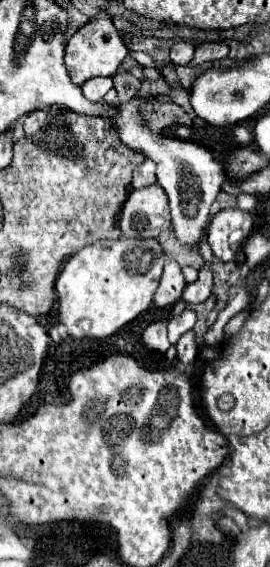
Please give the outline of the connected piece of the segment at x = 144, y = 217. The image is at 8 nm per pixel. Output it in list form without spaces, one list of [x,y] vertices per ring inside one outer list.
[[[160,184],[132,190],[128,200],[124,202],[122,214],[120,214],[122,236],[126,236],[126,238],[158,238],[160,232],[170,228],[170,218],[166,218],[168,210],[170,210],[168,208],[168,196]]]

